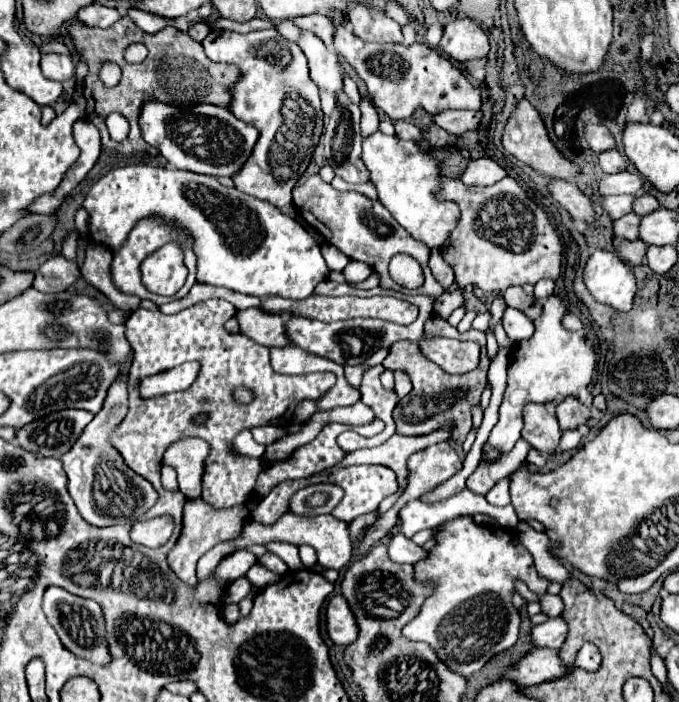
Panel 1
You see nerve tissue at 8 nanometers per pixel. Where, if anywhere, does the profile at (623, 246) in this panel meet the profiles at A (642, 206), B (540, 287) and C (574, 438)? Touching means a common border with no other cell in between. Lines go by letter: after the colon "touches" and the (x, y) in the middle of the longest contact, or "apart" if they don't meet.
A: apart
B: apart
C: apart

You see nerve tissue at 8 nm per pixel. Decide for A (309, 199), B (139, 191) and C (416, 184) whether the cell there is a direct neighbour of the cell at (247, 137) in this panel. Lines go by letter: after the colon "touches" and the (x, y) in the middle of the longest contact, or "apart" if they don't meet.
A: apart
B: touches (192, 171)
C: apart

